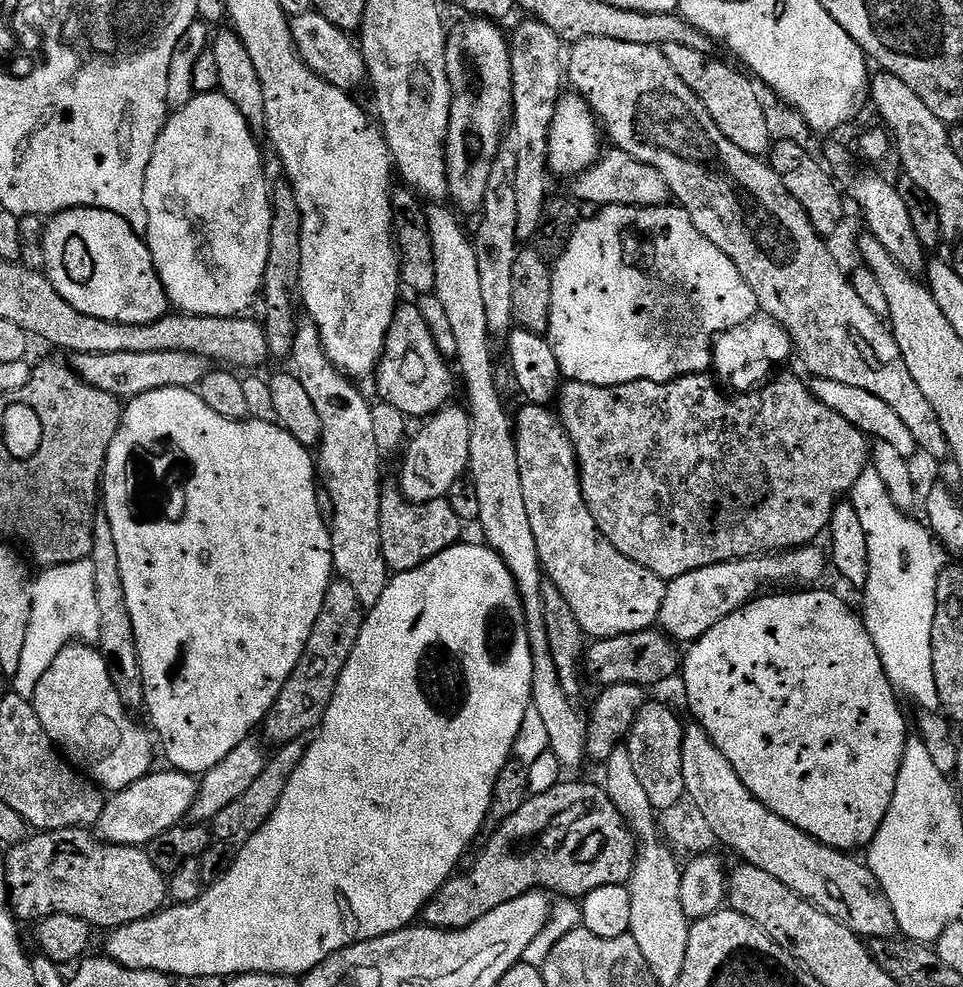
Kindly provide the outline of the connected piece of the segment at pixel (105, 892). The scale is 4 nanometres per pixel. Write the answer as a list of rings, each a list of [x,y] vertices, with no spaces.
[[[59,828],[53,832],[40,830],[29,835],[22,843],[11,845],[7,852],[2,879],[7,884],[12,915],[20,922],[39,922],[54,914],[70,914],[74,918],[82,918],[93,929],[111,930],[150,918],[170,900],[165,873],[160,872],[154,862],[150,862],[143,847],[109,844],[87,828]]]

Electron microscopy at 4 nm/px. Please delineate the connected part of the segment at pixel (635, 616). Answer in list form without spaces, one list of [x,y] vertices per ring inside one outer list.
[[[525,403],[523,407],[514,416],[518,474],[522,474],[522,498],[526,498],[526,514],[530,517],[530,530],[534,530],[534,542],[538,542],[540,567],[544,569],[545,577],[560,591],[562,598],[566,598],[585,637],[605,640],[622,634],[645,632],[659,621],[665,581],[658,579],[650,570],[638,566],[638,562],[614,550],[602,530],[598,530],[580,489],[576,451],[572,449],[559,415],[543,404]]]

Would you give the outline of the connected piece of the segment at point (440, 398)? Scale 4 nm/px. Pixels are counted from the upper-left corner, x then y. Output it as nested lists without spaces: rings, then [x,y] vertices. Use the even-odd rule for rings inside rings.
[[[404,302],[397,307],[386,334],[384,353],[380,355],[380,363],[376,366],[375,380],[376,388],[380,391],[379,399],[394,406],[394,410],[402,410],[402,414],[409,418],[433,416],[435,412],[453,403],[452,395],[456,388],[458,392],[453,365],[438,350],[434,334],[430,334],[430,326],[426,326],[426,318],[422,318],[415,303]]]

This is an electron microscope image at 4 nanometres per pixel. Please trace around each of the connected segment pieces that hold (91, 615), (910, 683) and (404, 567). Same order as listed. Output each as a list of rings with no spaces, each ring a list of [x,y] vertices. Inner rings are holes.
[[[91,559],[79,560],[78,562],[70,562],[63,564],[57,568],[46,568],[39,573],[40,577],[35,577],[32,585],[32,613],[30,614],[30,630],[26,630],[26,647],[22,649],[22,662],[18,666],[18,674],[11,677],[11,691],[17,692],[22,698],[31,700],[34,690],[38,686],[38,682],[42,678],[42,674],[46,674],[46,670],[50,670],[50,662],[54,662],[54,658],[58,658],[58,654],[67,644],[75,644],[77,642],[96,642],[100,639],[100,615],[98,614],[98,594],[96,593],[96,579],[94,578],[94,566]]]
[[[867,467],[864,473],[858,478],[856,485],[852,487],[850,493],[850,503],[854,506],[854,510],[858,510],[858,522],[862,522],[862,530],[866,530],[866,546],[870,549],[870,578],[866,582],[866,586],[862,590],[864,596],[864,612],[862,611],[862,619],[866,630],[870,634],[870,638],[874,642],[874,646],[878,650],[878,658],[882,658],[882,666],[888,675],[888,681],[891,682],[893,688],[905,701],[913,700],[917,704],[917,709],[925,712],[936,712],[940,708],[938,698],[938,690],[935,689],[934,666],[931,662],[931,630],[934,629],[934,618],[936,610],[936,586],[939,574],[942,569],[940,556],[936,553],[938,550],[937,541],[931,531],[923,523],[921,525],[907,511],[901,510],[896,503],[890,498],[890,494],[886,494],[886,486],[882,483],[882,478],[878,478],[878,470]]]
[[[385,483],[380,490],[380,533],[382,554],[393,573],[409,572],[430,558],[442,554],[450,546],[461,543],[462,522],[449,506],[447,499],[412,504],[400,493],[395,483]]]

